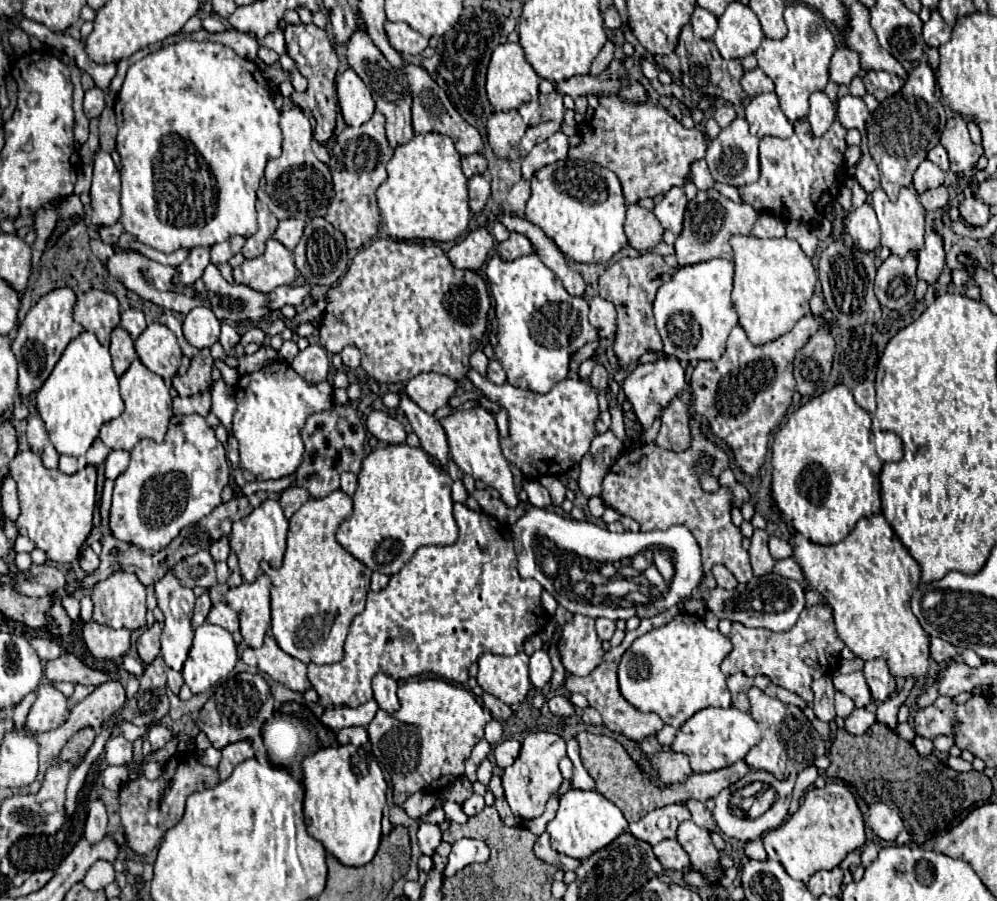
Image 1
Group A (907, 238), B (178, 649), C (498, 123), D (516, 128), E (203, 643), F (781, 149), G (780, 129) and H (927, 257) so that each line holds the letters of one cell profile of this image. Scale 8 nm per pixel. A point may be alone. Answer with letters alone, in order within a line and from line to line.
A
B
C D
E
F
G
H

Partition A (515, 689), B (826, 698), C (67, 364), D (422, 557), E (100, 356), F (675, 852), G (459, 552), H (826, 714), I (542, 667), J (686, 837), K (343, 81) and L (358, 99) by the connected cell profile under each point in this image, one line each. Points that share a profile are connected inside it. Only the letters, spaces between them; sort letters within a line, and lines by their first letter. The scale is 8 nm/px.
A
B H
C E
D G
F
I
J
K L

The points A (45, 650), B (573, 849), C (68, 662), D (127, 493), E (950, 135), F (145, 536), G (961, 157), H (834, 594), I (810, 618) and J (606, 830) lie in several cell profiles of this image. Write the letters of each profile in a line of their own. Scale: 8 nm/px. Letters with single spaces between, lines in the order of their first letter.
A
B J
C
D F
E G
H
I

